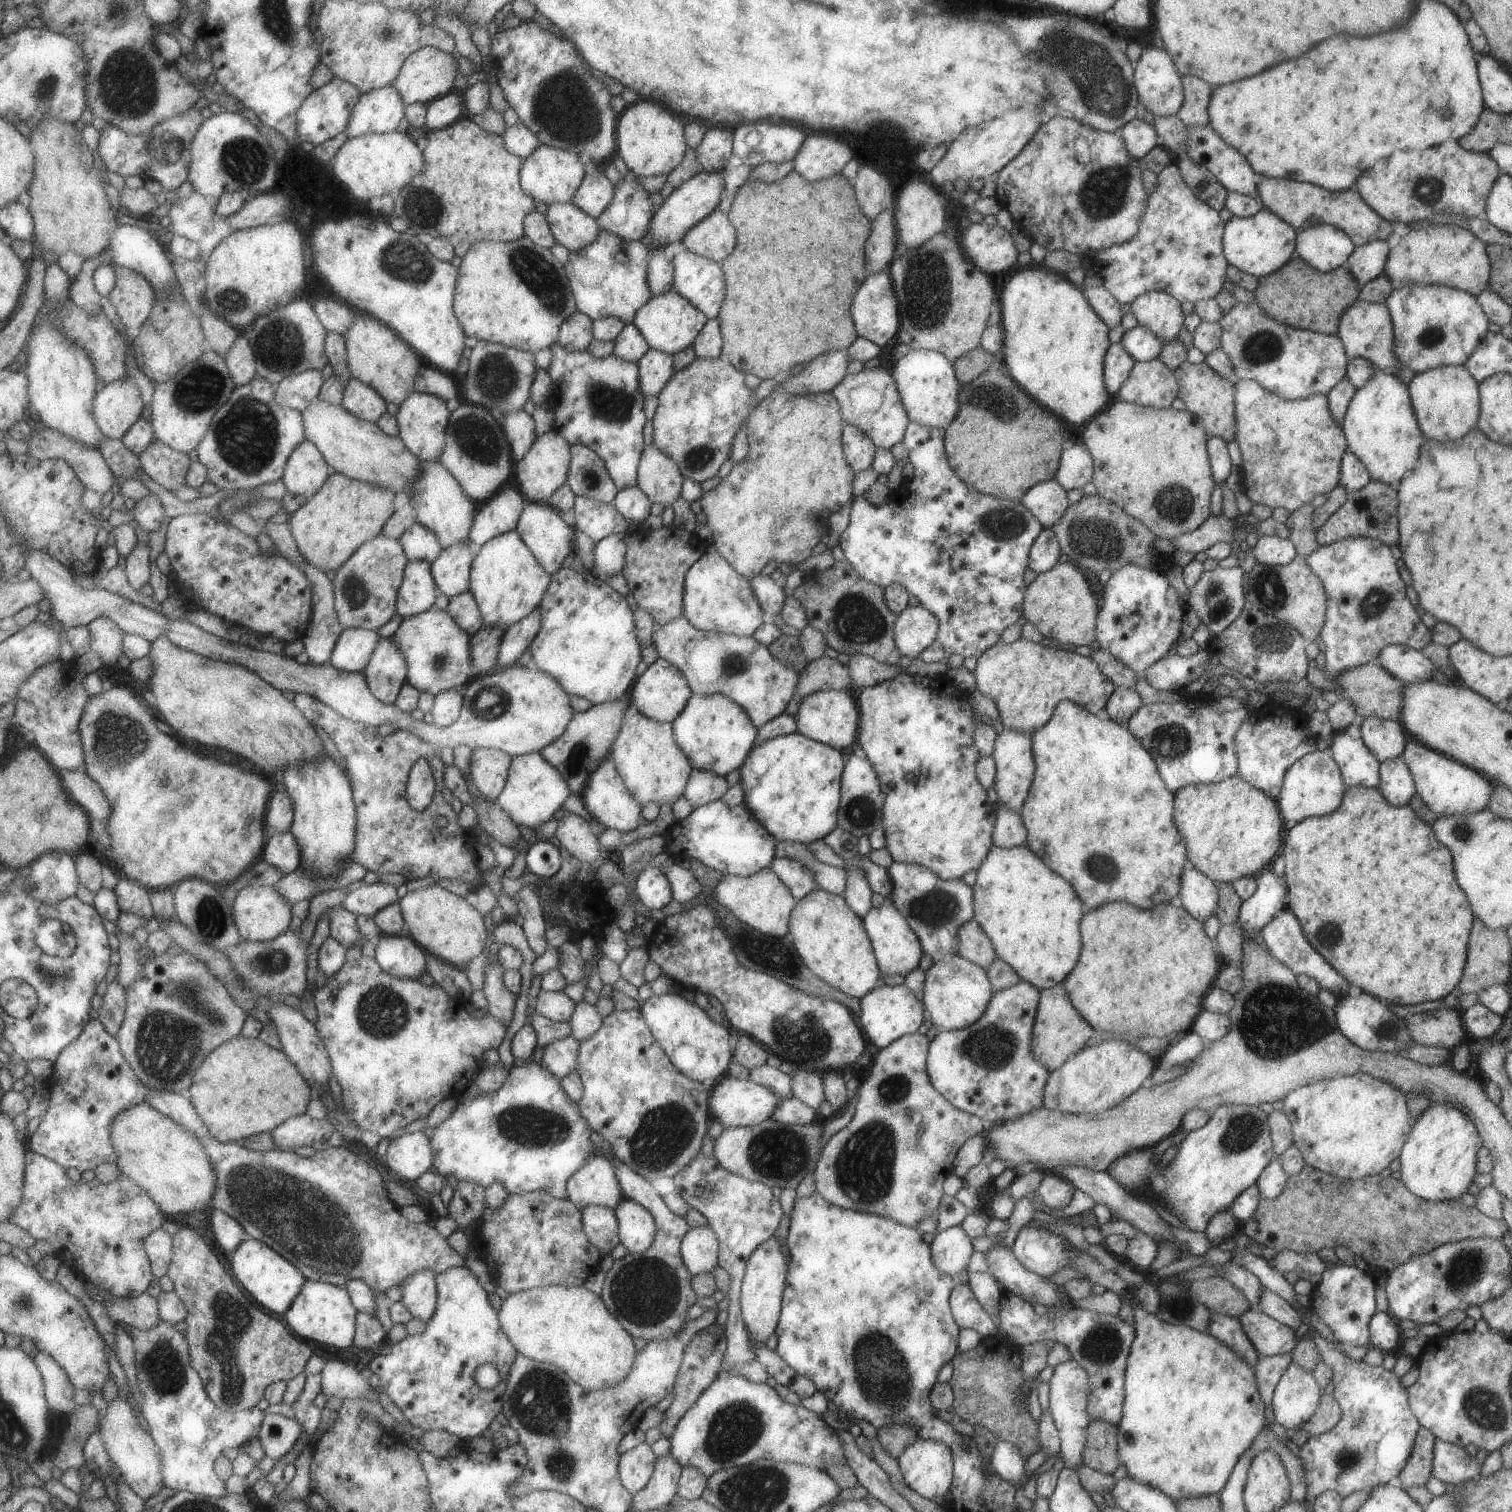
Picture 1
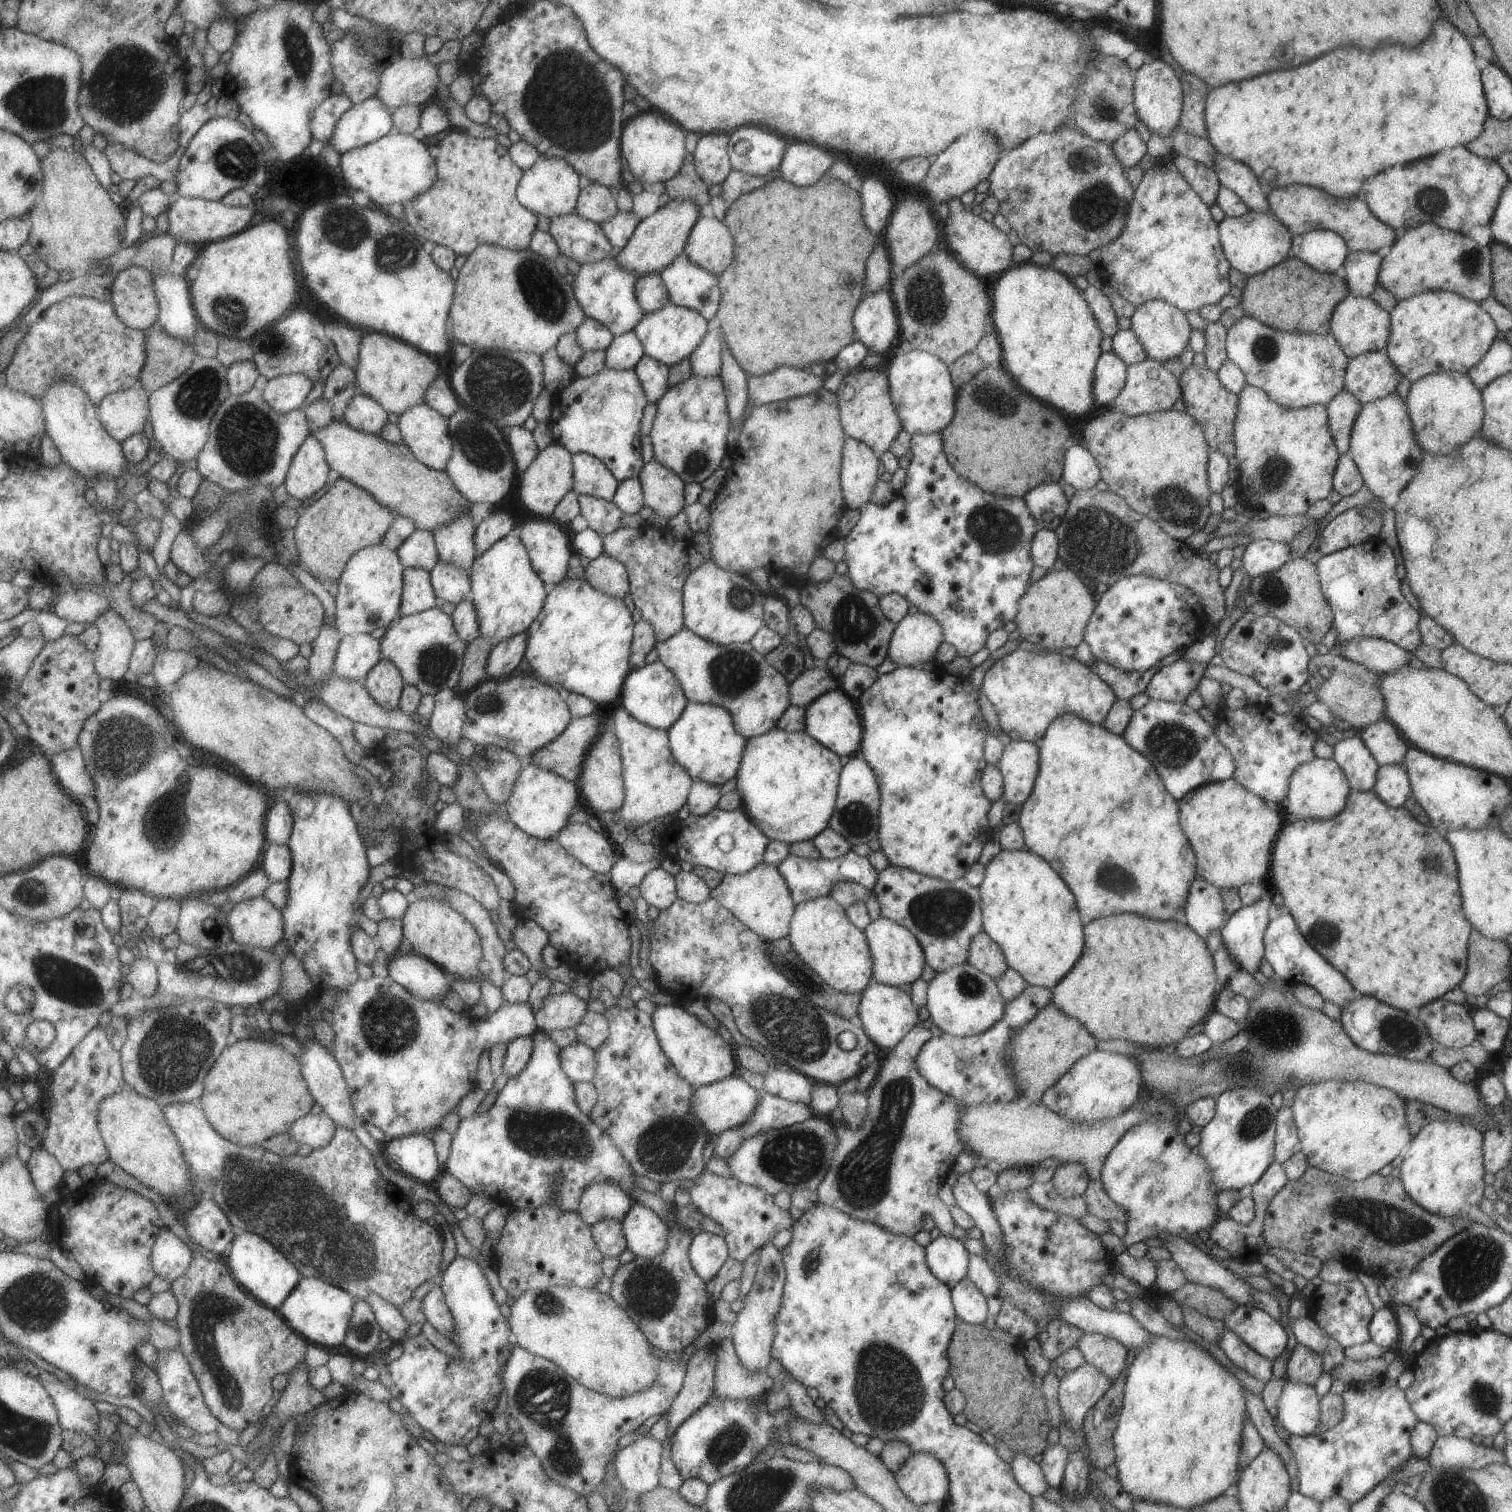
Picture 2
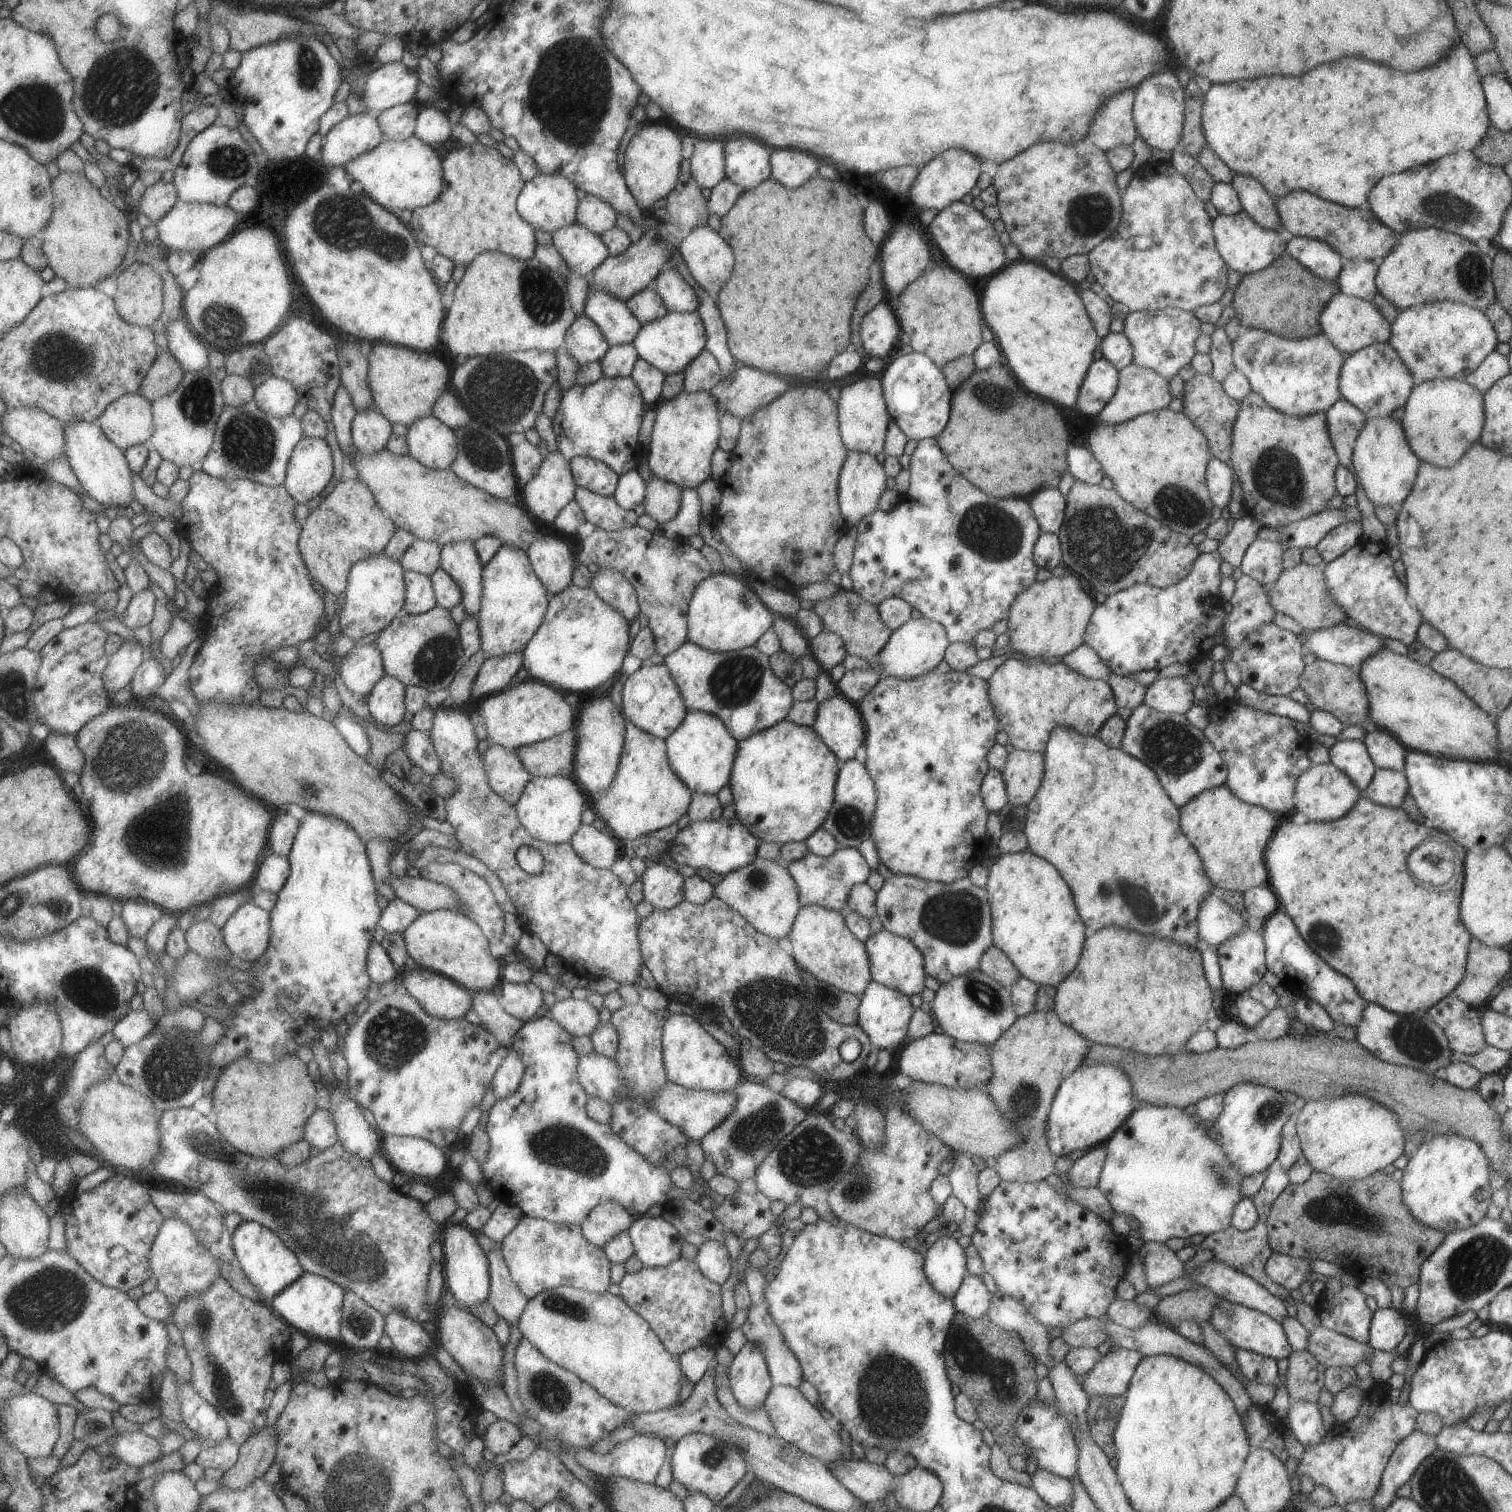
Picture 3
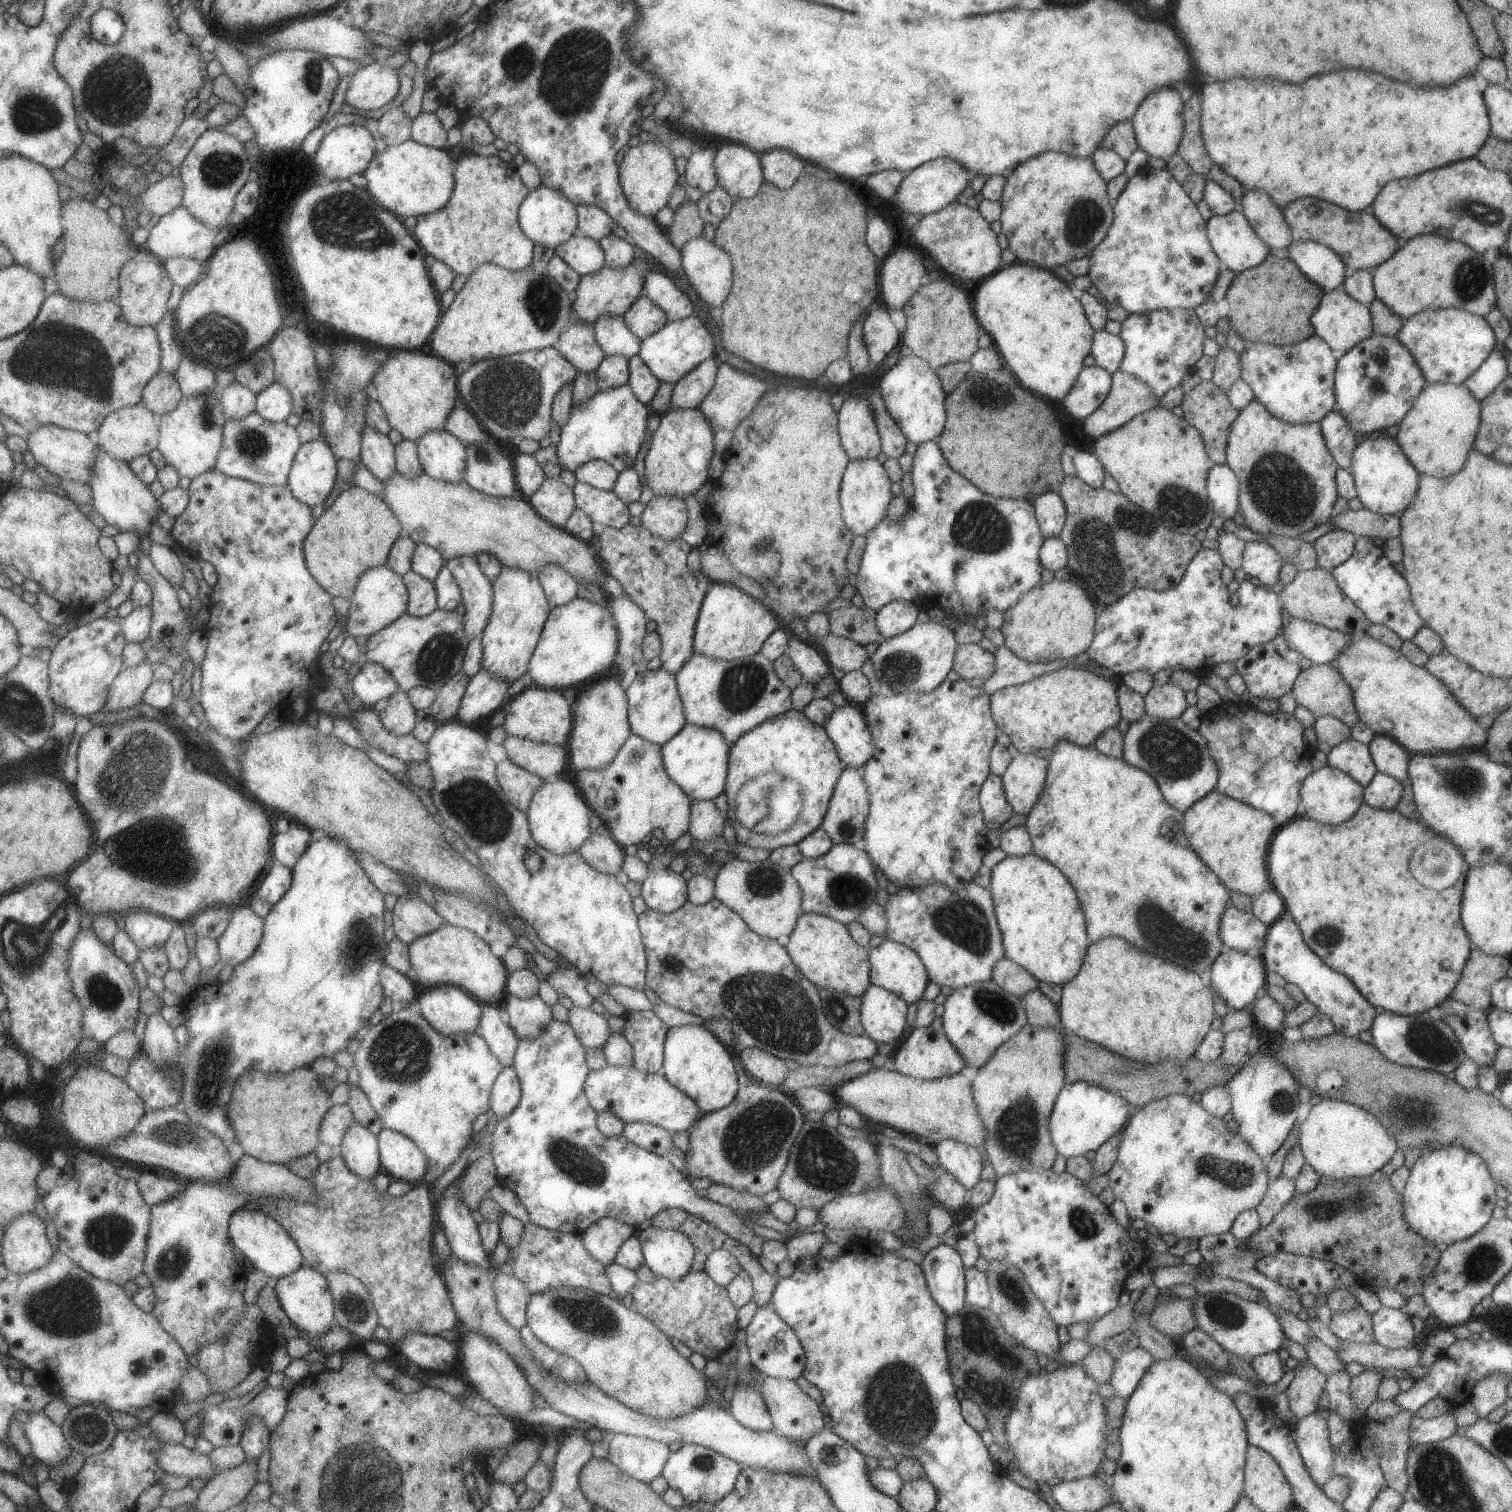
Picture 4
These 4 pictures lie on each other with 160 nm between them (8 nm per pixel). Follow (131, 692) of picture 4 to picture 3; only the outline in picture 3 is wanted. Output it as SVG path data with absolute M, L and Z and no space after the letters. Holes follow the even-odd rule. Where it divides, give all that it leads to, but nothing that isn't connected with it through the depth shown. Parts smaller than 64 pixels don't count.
M134 638L126 640L120 649L110 655L110 663L108 670L105 671L104 681L112 703L112 693L123 689L131 690L136 670L143 664L144 660L143 646Z

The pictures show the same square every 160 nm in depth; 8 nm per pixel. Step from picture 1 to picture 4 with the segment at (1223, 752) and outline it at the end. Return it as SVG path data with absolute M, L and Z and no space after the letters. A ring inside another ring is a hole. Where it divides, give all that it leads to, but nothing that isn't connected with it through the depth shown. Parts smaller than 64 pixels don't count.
M1143 713L1139 720L1128 724L1122 736L1121 759L1152 776L1164 801L1182 813L1213 791L1218 779L1216 764L1209 756L1205 739L1181 719L1162 719Z

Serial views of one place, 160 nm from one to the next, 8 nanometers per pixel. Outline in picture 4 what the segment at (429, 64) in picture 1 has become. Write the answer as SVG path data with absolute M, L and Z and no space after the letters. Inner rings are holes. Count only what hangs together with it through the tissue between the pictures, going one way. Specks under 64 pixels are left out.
M379 59L359 67L351 77L345 103L359 110L387 106L399 94L399 75L399 70L382 66Z

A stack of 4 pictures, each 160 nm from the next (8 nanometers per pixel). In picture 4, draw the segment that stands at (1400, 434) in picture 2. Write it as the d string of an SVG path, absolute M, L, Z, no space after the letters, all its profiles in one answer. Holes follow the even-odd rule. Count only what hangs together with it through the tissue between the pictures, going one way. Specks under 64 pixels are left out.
M1370 434L1354 446L1349 471L1354 480L1356 497L1369 512L1378 515L1401 514L1415 499L1419 473L1401 452L1395 439L1386 434Z

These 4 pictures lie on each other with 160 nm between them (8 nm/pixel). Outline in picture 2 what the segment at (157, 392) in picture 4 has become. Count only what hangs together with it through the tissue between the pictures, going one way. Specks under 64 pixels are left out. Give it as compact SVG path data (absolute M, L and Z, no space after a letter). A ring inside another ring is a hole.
M158 324L149 329L146 335L148 364L145 364L140 385L151 393L185 375L199 355L193 344L171 336Z

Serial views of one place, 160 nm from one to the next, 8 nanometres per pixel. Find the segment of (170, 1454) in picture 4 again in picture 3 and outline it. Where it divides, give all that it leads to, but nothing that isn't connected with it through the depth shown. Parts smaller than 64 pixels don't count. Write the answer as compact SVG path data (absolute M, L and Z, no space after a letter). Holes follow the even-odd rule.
M142 1431L122 1432L119 1435L119 1438L112 1437L107 1444L111 1444L110 1454L119 1457L123 1462L141 1467L163 1458L163 1446L158 1439Z

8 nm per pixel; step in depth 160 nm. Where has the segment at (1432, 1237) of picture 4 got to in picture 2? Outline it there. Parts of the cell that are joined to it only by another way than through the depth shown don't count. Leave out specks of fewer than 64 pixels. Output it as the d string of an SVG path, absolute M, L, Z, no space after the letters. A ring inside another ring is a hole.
M1435 1120L1411 1138L1399 1166L1400 1183L1418 1206L1441 1218L1463 1218L1497 1228L1495 1219L1479 1211L1483 1197L1482 1133L1464 1120Z

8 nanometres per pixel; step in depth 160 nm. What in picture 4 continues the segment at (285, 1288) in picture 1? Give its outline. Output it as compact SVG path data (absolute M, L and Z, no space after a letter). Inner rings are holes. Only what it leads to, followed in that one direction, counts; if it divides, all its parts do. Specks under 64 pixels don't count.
M261 1209L236 1210L230 1220L230 1235L236 1248L245 1254L252 1267L271 1276L271 1282L297 1272L306 1261L289 1231L276 1218Z

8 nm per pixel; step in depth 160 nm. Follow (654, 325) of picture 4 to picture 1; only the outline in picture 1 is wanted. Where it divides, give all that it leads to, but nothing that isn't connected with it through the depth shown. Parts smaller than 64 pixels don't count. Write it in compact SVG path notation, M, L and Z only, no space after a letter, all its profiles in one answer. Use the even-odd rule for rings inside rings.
M665 247L648 248L647 256L647 286L652 296L672 291L673 266L671 258L665 259L663 251Z

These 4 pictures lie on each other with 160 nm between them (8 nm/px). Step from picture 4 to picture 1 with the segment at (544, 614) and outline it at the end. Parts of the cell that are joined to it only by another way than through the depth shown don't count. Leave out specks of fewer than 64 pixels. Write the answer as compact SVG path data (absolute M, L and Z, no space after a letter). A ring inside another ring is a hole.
M516 530L505 532L481 547L473 562L471 591L487 626L512 627L534 611L544 599L551 576L536 560Z

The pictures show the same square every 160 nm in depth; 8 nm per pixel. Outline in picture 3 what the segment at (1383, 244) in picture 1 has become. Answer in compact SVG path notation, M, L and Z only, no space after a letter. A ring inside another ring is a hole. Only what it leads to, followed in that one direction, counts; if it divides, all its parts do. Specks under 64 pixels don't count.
M1346 259L1343 260L1335 283L1342 293L1370 301L1378 293L1374 283L1376 270L1377 262Z

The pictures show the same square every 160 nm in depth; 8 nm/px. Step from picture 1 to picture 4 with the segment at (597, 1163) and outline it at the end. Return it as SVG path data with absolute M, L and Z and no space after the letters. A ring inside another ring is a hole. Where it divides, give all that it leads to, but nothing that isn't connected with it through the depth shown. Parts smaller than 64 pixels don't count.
M600 1218L580 1234L585 1250L604 1267L614 1262L617 1249L635 1234L636 1228L630 1227L614 1218Z

